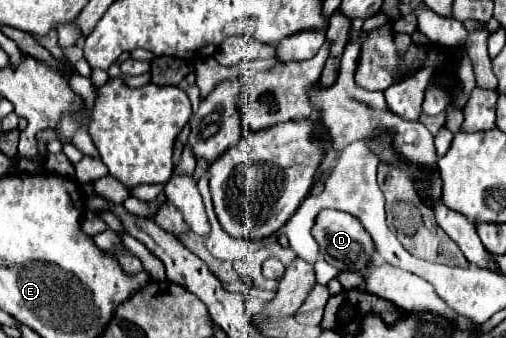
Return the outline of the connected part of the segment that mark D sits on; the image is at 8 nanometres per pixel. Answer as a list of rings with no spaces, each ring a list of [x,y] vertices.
[[[322,210],[316,216],[316,222],[312,226],[312,236],[320,246],[320,256],[336,266],[338,270],[352,270],[352,272],[360,272],[364,270],[370,262],[372,262],[372,254],[374,254],[374,242],[370,238],[370,234],[366,234],[366,230],[362,230],[360,222],[346,212],[338,212],[338,210]]]

